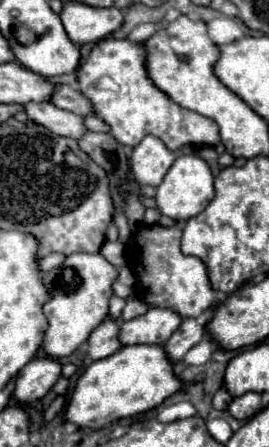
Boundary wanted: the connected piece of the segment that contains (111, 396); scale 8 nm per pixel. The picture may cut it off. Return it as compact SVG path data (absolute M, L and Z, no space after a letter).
M125 345L123 349L119 349L119 353L113 353L111 357L93 361L79 377L75 391L69 399L67 405L67 421L77 423L81 429L91 427L91 429L101 429L103 425L109 425L117 419L123 417L131 417L137 413L145 413L157 405L161 405L167 397L175 395L177 391L183 389L183 381L175 375L173 371L173 361L167 357L167 353L163 353L161 345Z

